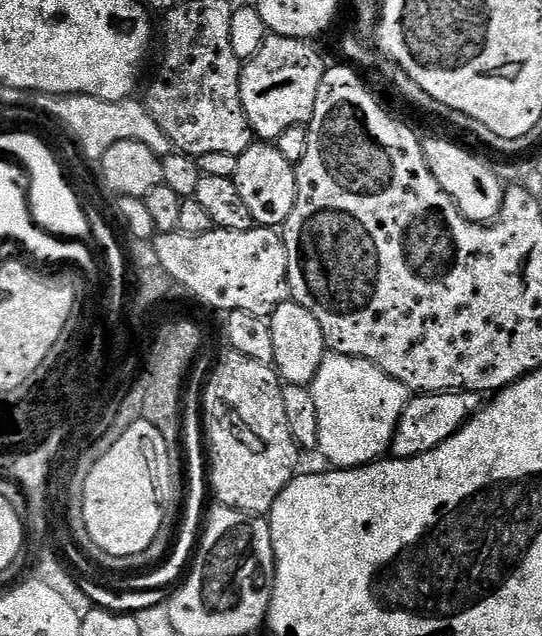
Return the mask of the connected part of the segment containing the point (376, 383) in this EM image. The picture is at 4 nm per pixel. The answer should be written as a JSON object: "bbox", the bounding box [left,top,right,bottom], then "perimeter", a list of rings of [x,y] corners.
{"bbox":[308,352,412,470],"perimeter":[[[333,352],[327,353],[308,389],[312,400],[316,400],[316,424],[320,424],[317,453],[323,454],[330,461],[327,463],[331,467],[343,470],[377,462],[389,451],[390,441],[394,439],[396,432],[396,424],[412,397],[411,391],[407,390],[404,384],[400,384],[400,380],[388,376],[376,364],[363,358]]]}

